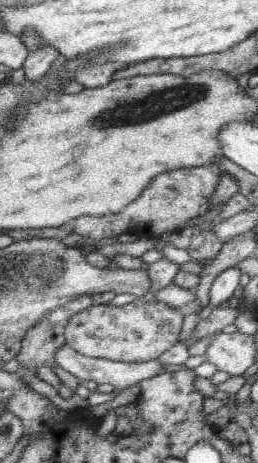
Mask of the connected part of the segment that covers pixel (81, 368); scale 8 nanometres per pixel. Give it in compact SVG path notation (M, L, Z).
M64 343L54 353L55 364L64 368L82 381L94 380L97 384L112 384L124 390L133 384L152 378L165 371L158 359L146 362L121 363L105 358L90 358L77 353L68 343Z

